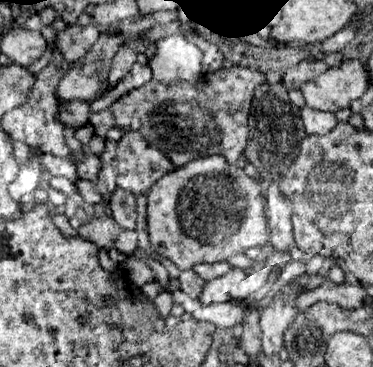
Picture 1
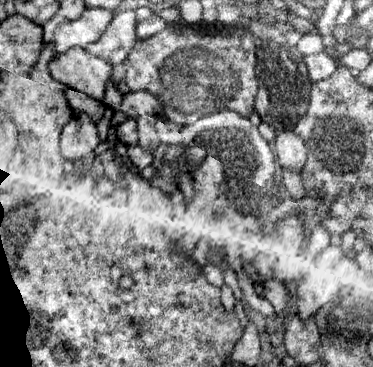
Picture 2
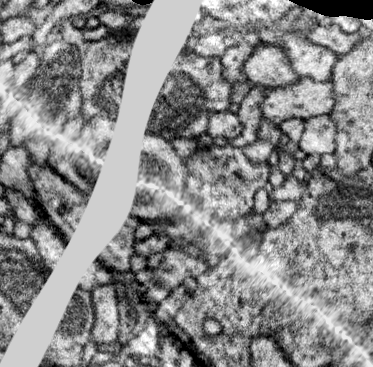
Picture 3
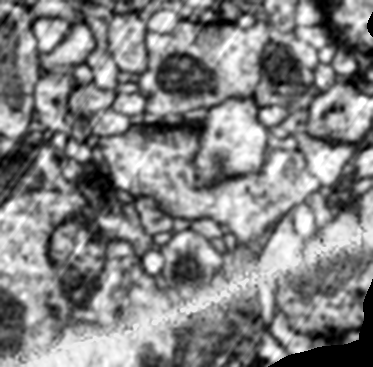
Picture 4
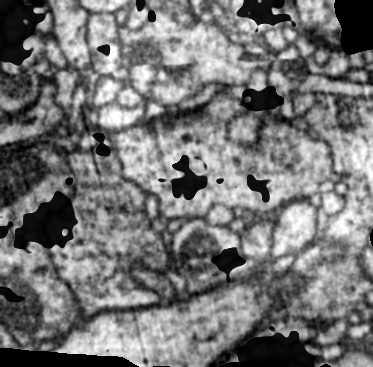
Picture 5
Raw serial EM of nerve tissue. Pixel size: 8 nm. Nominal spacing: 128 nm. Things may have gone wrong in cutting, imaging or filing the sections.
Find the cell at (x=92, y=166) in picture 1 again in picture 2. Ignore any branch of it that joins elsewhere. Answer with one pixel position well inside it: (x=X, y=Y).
(x=128, y=133)

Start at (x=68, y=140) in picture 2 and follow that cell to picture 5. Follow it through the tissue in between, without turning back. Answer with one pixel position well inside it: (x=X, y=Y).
(x=67, y=79)

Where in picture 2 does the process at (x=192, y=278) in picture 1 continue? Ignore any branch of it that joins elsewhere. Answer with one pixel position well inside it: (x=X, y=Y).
(x=266, y=267)

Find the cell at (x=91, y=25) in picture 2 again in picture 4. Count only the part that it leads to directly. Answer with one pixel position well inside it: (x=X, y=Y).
(x=50, y=31)

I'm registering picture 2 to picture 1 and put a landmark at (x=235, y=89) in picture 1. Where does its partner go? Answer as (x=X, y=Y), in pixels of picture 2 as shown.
(x=245, y=44)

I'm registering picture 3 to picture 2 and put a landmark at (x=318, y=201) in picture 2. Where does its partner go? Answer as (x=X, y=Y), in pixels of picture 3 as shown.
(x=10, y=203)

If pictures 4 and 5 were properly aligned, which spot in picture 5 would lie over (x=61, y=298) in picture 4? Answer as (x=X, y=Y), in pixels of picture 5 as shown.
(x=77, y=293)

